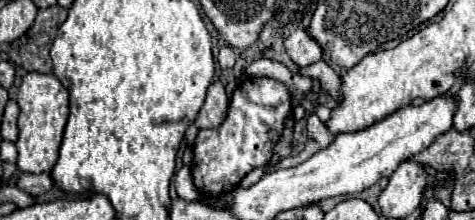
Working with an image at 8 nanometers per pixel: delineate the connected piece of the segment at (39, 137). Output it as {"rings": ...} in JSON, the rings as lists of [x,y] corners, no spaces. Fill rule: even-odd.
{"rings":[[[30,71],[20,85],[20,117],[18,117],[18,169],[24,173],[50,173],[58,161],[58,151],[68,121],[68,89],[52,77],[52,73],[42,75]]]}

